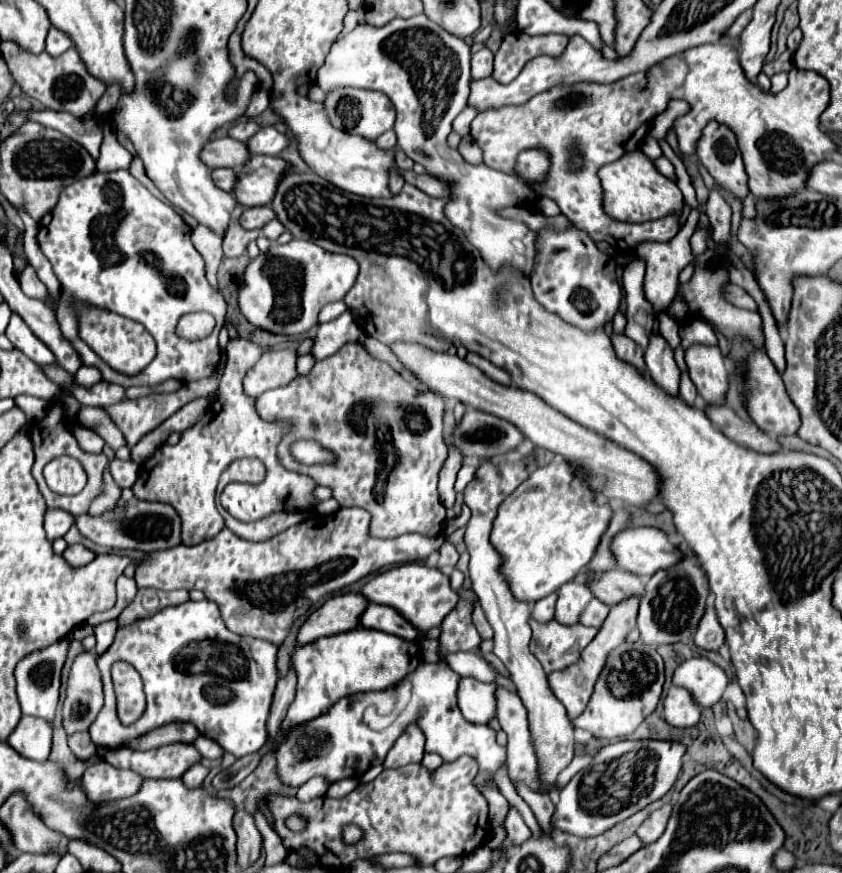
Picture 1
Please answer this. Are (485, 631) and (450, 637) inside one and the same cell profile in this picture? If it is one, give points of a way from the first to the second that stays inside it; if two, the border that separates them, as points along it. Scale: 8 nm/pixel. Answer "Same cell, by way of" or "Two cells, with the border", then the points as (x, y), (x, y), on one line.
Two cells, with the border (477, 601), (474, 603), (474, 609), (472, 611), (472, 621), (474, 626), (476, 627), (476, 630), (478, 631), (479, 636), (482, 639)

